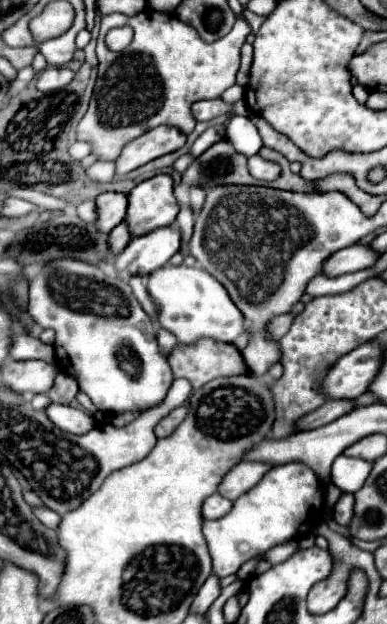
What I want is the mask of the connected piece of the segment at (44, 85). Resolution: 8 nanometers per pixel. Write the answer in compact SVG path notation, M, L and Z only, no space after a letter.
M46 67L36 79L36 87L44 93L52 93L52 91L64 89L72 79L74 79L74 73L66 67Z

